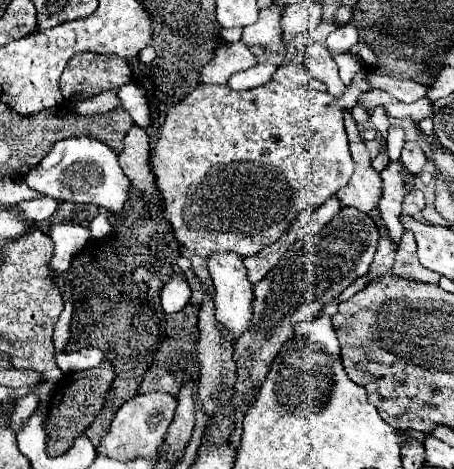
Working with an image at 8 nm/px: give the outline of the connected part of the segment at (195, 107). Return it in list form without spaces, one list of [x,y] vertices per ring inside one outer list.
[[[287,64],[279,66],[265,86],[237,92],[229,90],[229,86],[203,84],[181,104],[169,108],[161,134],[155,140],[151,164],[157,188],[165,202],[167,220],[181,246],[189,254],[201,258],[211,258],[211,254],[221,252],[235,252],[241,258],[247,258],[259,254],[261,248],[275,244],[301,212],[317,210],[325,200],[337,194],[353,174],[353,160],[341,112],[345,104],[355,106],[359,94],[373,88],[385,90],[401,102],[415,102],[431,90],[417,82],[401,82],[359,70],[341,100],[335,100],[327,92],[309,86],[309,72],[305,66]]]

